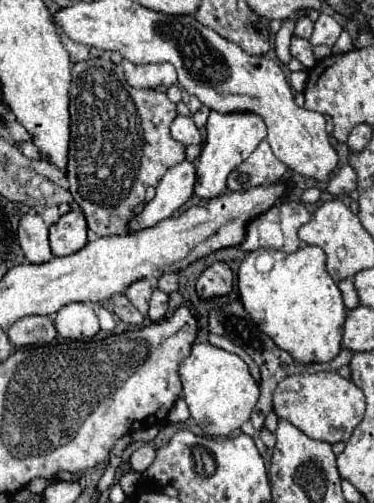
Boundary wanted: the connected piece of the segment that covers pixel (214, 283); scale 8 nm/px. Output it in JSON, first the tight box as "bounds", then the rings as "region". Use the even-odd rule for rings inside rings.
{"bounds":[196,263,234,299],"region":[[[212,263],[204,269],[204,273],[196,281],[196,295],[198,299],[212,299],[220,295],[228,295],[234,285],[234,275],[226,263]]]}

